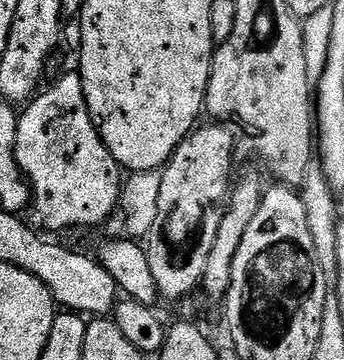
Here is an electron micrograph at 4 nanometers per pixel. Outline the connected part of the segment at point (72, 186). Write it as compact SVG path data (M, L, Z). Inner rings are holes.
M79 71L58 77L46 88L19 113L16 135L16 161L32 190L31 207L52 232L96 228L117 211L122 169L94 126Z

